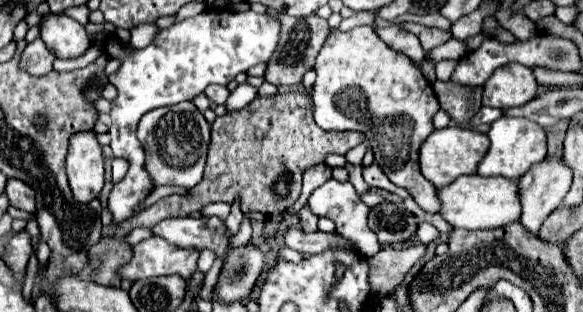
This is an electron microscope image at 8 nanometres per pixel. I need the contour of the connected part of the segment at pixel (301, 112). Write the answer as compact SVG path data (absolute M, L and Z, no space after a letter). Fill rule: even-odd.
M304 92L276 94L272 98L256 96L254 102L250 102L246 108L238 112L228 112L214 120L202 182L196 184L196 188L192 188L186 196L170 194L134 216L134 220L124 220L124 224L118 224L112 236L102 238L88 250L88 264L78 274L78 278L108 286L120 286L118 270L132 258L132 250L120 248L120 244L128 246L126 234L132 228L152 228L164 218L190 216L210 202L232 202L234 198L240 198L244 212L250 210L264 216L284 214L300 198L302 174L308 166L324 162L324 156L330 152L346 156L348 150L356 148L362 142L364 136L360 132L322 130L312 118L312 102L310 96L306 96Z

